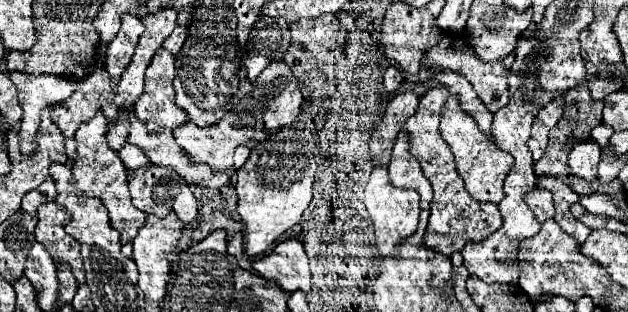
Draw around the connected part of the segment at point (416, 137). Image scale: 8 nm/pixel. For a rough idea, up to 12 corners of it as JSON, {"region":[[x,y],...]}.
{"region":[[447,86],[427,90],[401,132],[433,186],[423,242],[451,256],[501,228],[465,190],[441,138]]}

